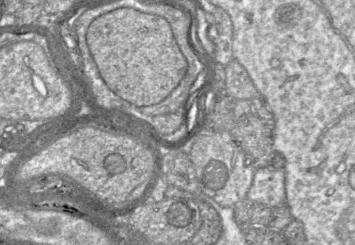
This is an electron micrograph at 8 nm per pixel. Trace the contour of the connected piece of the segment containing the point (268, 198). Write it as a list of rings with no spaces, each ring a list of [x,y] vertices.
[[[271,166],[256,169],[247,199],[270,208],[286,205],[284,169]]]

